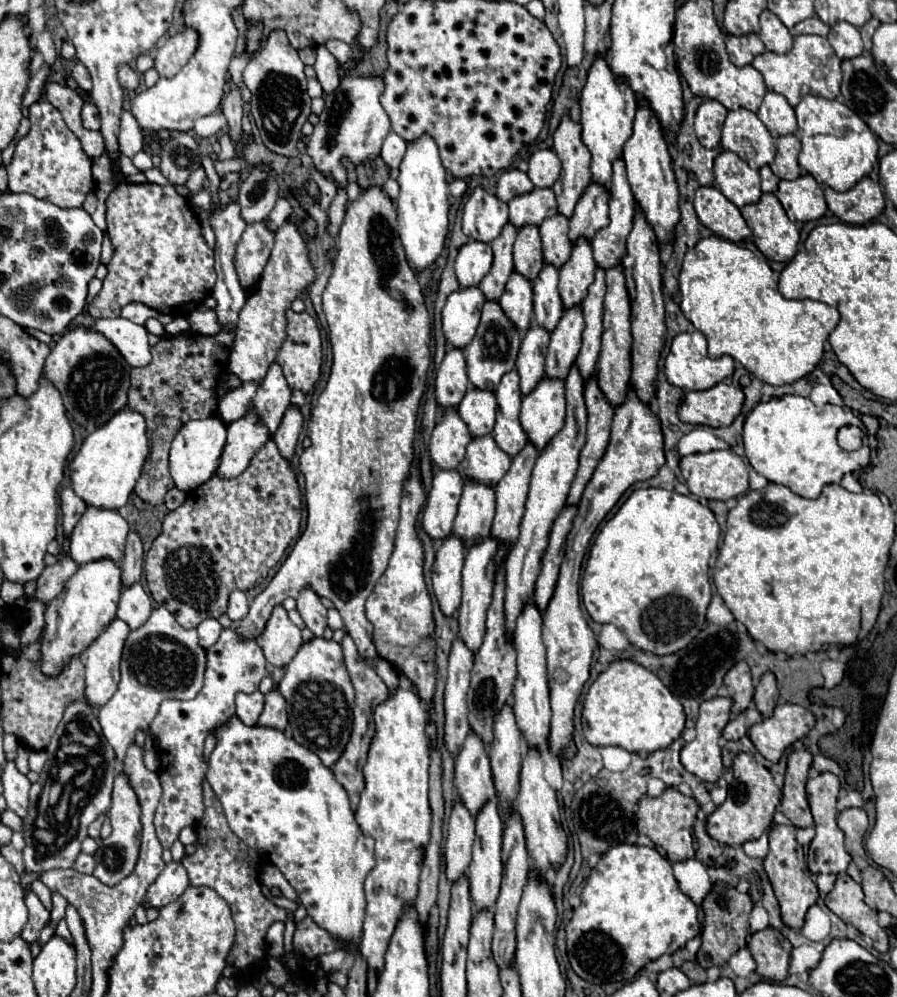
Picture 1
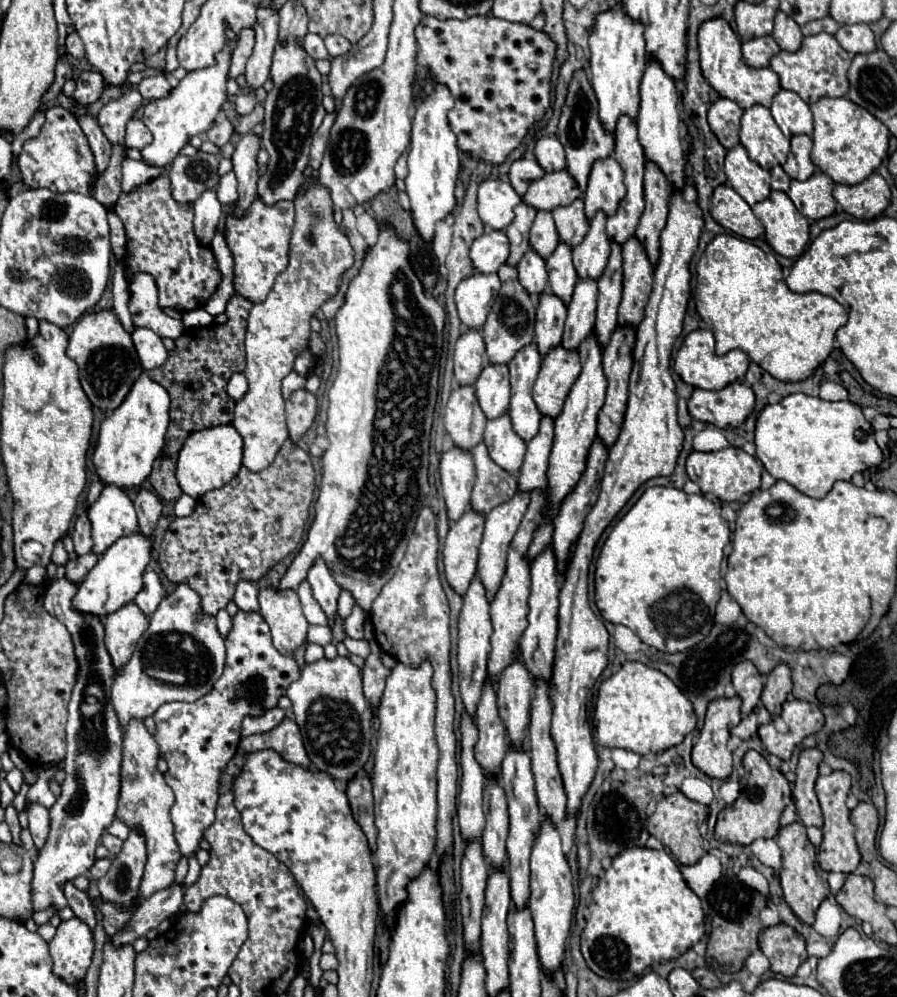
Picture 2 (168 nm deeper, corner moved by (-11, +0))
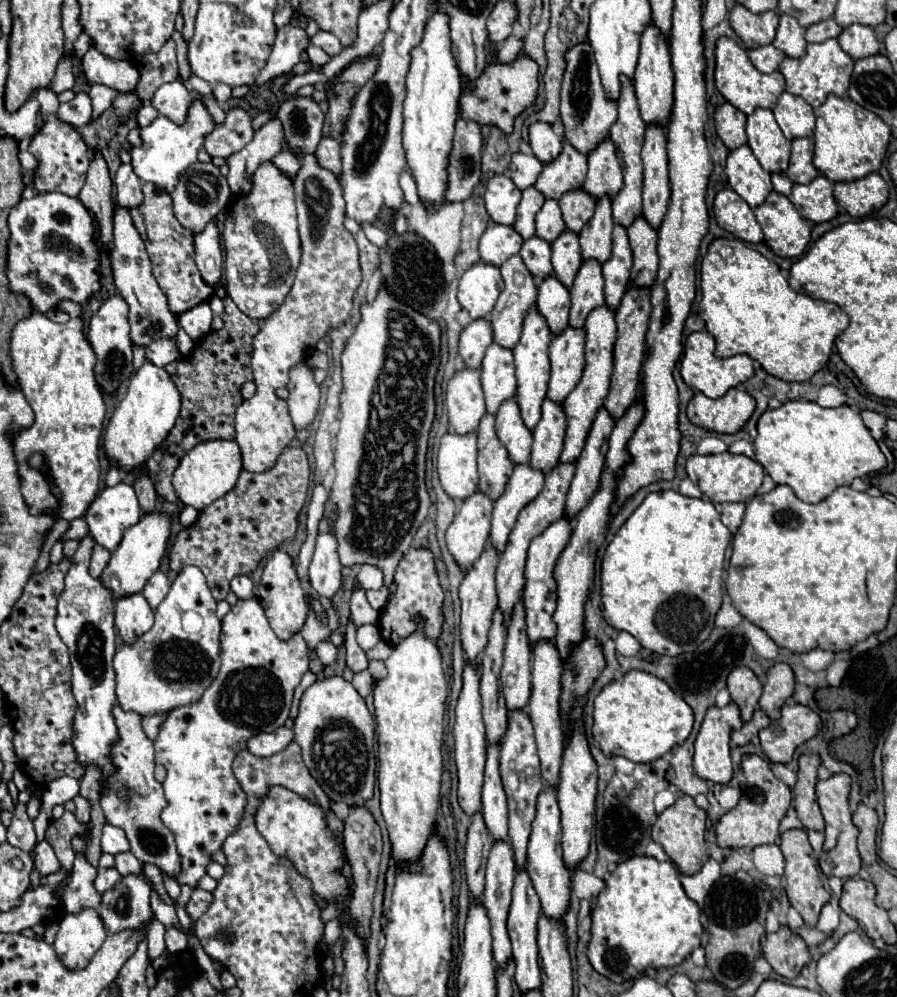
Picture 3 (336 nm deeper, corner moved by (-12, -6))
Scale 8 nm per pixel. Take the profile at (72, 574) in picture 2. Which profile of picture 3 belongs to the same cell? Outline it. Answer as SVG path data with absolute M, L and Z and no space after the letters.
M94 544L94 548L92 548L92 560L90 560L90 576L94 576L94 578L100 578L100 574L102 574L102 570L108 566L108 562L110 562L110 550L106 550L106 548L102 548L100 544Z

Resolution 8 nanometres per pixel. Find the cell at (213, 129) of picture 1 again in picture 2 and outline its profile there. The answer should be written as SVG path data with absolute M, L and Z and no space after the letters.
M239 92L239 96L237 96L237 114L239 116L245 116L245 114L249 114L251 110L255 108L255 94L251 92Z

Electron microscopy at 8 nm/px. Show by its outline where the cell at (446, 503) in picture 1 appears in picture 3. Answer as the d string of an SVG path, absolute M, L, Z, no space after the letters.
M446 432L438 450L438 476L442 488L454 498L464 500L478 488L476 470L476 432L456 434Z

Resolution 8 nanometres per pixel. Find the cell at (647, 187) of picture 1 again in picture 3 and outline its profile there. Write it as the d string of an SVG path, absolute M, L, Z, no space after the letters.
M652 22L646 26L646 32L640 38L640 58L634 72L634 88L644 122L646 124L656 122L666 126L670 118L670 108L674 104L674 72L670 68L668 38Z

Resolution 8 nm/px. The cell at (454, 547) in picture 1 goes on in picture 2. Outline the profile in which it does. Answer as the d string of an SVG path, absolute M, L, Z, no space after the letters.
M467 510L461 520L451 524L445 546L443 546L443 566L445 576L451 588L465 596L469 582L475 578L477 572L477 550L483 536L485 518Z

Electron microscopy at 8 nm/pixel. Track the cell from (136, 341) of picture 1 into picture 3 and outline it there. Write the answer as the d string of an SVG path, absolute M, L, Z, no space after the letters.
M164 338L164 340L156 340L146 348L146 358L152 360L156 366L166 366L170 362L174 362L180 356L176 340L174 338Z

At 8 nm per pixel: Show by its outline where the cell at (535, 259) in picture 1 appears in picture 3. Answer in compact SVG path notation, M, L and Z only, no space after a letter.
M546 200L540 212L536 214L536 234L546 242L554 242L564 230L566 224L558 200Z

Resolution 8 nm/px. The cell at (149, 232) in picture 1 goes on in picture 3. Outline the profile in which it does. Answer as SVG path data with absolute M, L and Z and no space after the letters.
M144 184L144 202L138 208L130 208L136 230L146 242L148 256L152 260L154 276L164 276L164 294L172 314L182 314L212 296L212 288L202 280L194 262L194 236L182 228L172 212L172 198L168 194L156 194L152 184Z

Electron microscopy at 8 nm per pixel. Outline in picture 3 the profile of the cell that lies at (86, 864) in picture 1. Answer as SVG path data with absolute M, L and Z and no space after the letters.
M108 868L108 870L98 870L98 878L96 878L96 890L102 894L106 890L110 890L114 884L118 884L118 880L122 880L120 872L116 868Z

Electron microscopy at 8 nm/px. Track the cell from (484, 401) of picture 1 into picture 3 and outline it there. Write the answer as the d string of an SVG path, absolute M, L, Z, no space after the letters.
M490 344L482 360L482 388L486 396L486 410L496 414L498 406L516 394L514 356L510 348Z

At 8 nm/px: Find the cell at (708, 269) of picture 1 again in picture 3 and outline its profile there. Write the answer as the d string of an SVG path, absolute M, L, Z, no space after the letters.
M716 238L702 260L700 286L702 286L702 314L706 320L706 330L716 338L716 356L728 358L736 354L748 354L752 360L760 362L766 372L778 376L786 382L810 380L826 362L832 352L834 340L840 332L848 328L846 312L824 300L814 300L802 292L788 286L789 271L782 270L776 262L768 260L760 252L748 248L742 240Z

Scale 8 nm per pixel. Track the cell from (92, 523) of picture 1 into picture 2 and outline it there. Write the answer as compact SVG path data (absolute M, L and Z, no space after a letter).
M105 486L87 514L93 524L93 552L97 556L101 556L119 538L139 530L133 502L127 492L117 486Z

